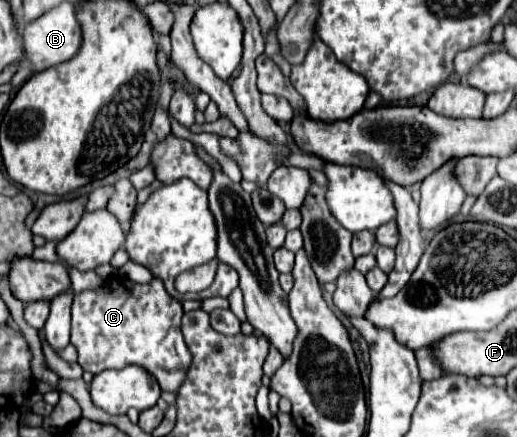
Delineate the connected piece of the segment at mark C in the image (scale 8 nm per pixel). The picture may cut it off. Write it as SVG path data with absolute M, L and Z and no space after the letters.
M111 276L105 280L105 284L97 290L85 290L75 296L71 306L71 342L77 348L79 364L85 372L99 374L107 368L123 368L127 364L139 364L147 372L151 372L161 390L165 392L177 392L181 384L187 380L187 372L191 366L191 352L185 346L183 334L181 334L181 318L183 308L181 302L171 298L157 278L153 278L149 284L135 284L123 276Z

